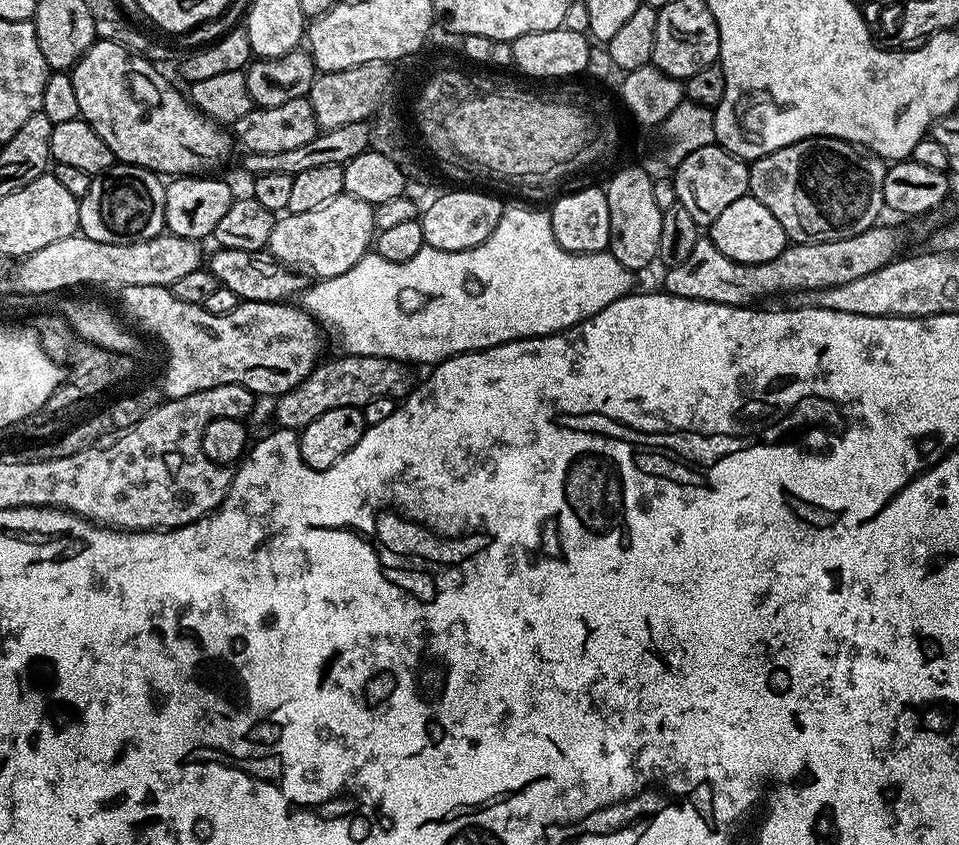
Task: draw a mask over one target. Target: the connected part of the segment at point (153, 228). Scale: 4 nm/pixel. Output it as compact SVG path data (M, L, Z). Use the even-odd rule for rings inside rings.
M113 163L112 167L99 176L92 177L90 190L79 197L79 231L94 242L133 244L146 242L161 235L164 226L165 181L157 173L133 164Z

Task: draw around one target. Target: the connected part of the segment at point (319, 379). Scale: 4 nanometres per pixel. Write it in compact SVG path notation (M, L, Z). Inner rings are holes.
M347 354L341 357L341 360L325 359L317 363L311 374L302 378L302 382L298 382L298 386L275 397L277 420L275 423L279 427L299 430L306 427L314 418L318 418L318 414L326 414L326 410L335 410L337 406L363 408L366 402L374 402L374 398L383 396L403 398L414 387L413 369L403 360Z

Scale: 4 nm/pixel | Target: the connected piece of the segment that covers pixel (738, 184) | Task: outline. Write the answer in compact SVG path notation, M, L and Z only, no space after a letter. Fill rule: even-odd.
M717 143L702 146L675 165L676 199L694 218L697 226L710 226L726 206L738 202L738 198L749 195L749 165L738 156L732 156Z

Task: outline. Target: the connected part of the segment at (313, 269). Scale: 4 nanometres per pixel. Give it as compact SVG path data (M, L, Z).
M347 194L334 198L334 202L326 202L326 206L318 206L318 210L306 210L306 214L288 212L281 215L274 230L270 230L267 251L297 272L329 280L338 274L346 274L354 262L369 255L378 231L375 213L373 205Z

